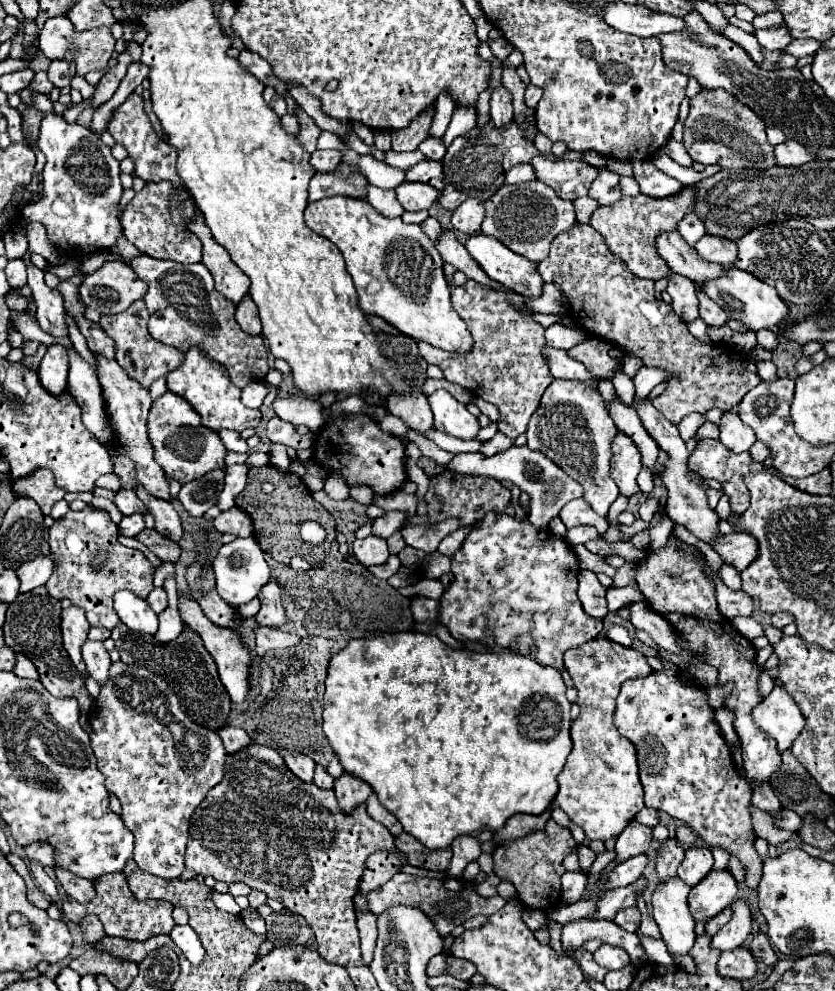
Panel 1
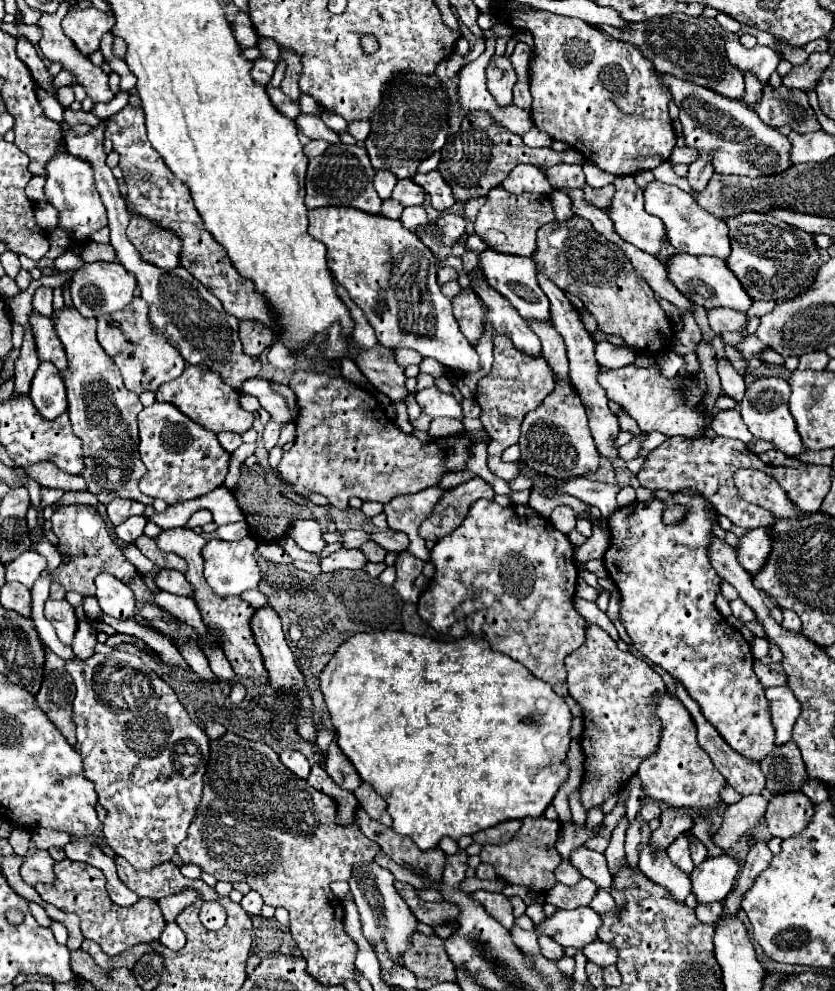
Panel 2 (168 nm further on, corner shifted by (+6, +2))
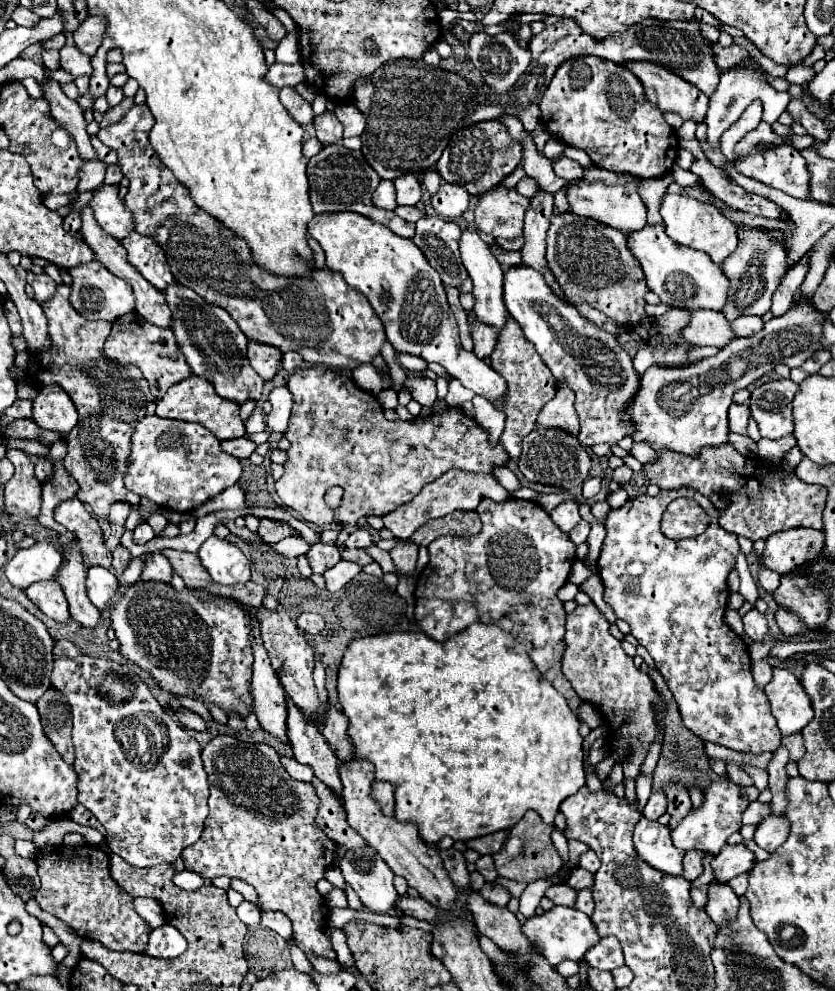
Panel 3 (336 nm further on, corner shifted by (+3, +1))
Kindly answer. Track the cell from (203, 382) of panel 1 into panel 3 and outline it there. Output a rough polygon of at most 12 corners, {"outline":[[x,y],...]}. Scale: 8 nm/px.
{"outline":[[193,375],[157,401],[157,415],[193,421],[219,441],[245,435],[239,405]]}

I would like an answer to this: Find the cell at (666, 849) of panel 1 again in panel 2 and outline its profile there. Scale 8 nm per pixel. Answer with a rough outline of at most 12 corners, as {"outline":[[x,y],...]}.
{"outline":[[666,808],[660,828],[650,836],[650,848],[664,852],[692,818],[678,808]]}

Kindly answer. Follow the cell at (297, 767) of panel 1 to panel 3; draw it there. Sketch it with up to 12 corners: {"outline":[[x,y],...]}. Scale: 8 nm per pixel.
{"outline":[[281,757],[281,765],[295,781],[313,779],[307,765],[299,765],[293,757]]}

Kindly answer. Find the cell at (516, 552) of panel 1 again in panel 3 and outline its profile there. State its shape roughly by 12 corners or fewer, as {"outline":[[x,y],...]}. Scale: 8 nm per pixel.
{"outline":[[533,501],[477,505],[435,539],[415,623],[501,625],[579,717],[563,677],[575,545]]}

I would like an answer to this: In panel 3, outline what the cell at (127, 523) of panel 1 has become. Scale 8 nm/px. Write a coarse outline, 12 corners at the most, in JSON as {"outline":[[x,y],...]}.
{"outline":[[149,523],[137,525],[133,541],[139,545],[155,537]]}

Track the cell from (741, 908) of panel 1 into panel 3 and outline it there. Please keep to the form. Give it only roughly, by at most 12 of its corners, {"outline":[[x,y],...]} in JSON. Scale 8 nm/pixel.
{"outline":[[769,815],[757,825],[755,843],[775,851],[789,837],[787,817]]}

